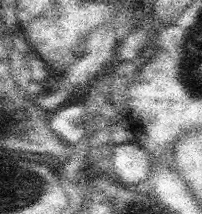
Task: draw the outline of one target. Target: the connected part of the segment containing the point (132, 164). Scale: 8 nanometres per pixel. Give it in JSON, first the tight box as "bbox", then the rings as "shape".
{"bbox":[105,139,149,185],"shape":[[[131,139],[121,145],[111,147],[111,157],[105,161],[105,165],[117,175],[117,181],[123,185],[137,185],[141,183],[149,173],[149,153],[143,145],[137,143],[137,139]]]}

